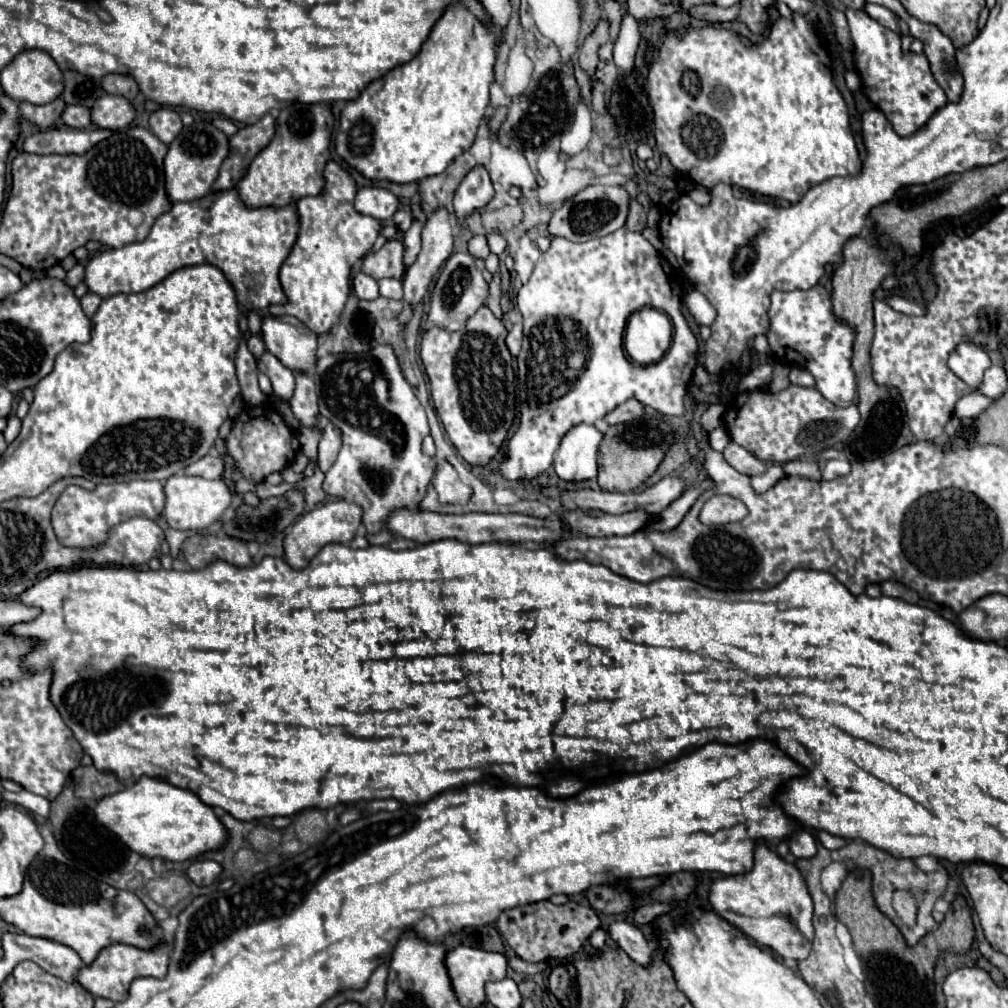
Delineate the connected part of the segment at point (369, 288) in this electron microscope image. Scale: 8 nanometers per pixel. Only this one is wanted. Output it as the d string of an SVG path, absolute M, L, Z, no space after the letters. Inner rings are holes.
M356 273L354 279L352 279L352 283L354 283L354 291L356 291L358 299L376 299L378 297L376 279L372 279L370 275Z

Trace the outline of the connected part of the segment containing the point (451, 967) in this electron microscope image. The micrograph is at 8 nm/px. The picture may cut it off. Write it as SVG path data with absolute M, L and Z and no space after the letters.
M458 945L446 955L446 967L460 1003L480 1007L486 999L484 983L504 979L508 959L504 953Z

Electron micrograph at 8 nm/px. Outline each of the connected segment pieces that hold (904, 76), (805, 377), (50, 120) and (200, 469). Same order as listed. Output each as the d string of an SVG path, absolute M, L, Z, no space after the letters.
M846 9L846 19L848 19L848 25L850 25L850 35L852 35L852 41L854 41L854 65L856 65L856 73L862 81L862 87L864 87L864 93L866 97L870 99L870 103L880 109L886 119L890 121L890 125L894 127L894 131L898 135L914 135L920 127L924 127L924 123L940 109L948 103L942 87L934 81L932 77L932 71L930 71L930 65L928 65L928 59L924 53L916 55L912 51L902 51L900 47L900 35L886 29L884 25L880 25L878 21L870 19L864 11L856 11L856 9Z
M792 367L792 371L790 371L790 383L800 385L800 387L814 387L816 385L814 377L806 369L802 369L802 367Z
M58 97L52 103L46 105L32 105L32 103L18 103L20 113L26 121L30 121L32 125L40 127L40 129L48 129L56 123L56 119L60 117L60 111L64 111L66 103Z
M204 455L196 463L188 465L184 469L184 473L186 475L198 475L204 479L218 479L222 475L222 469L224 469L224 461L218 455Z

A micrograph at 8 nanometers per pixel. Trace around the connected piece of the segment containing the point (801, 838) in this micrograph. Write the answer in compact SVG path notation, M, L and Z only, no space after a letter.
M796 831L790 837L790 853L794 857L804 857L804 859L816 855L816 841L814 841L814 837L808 831Z

